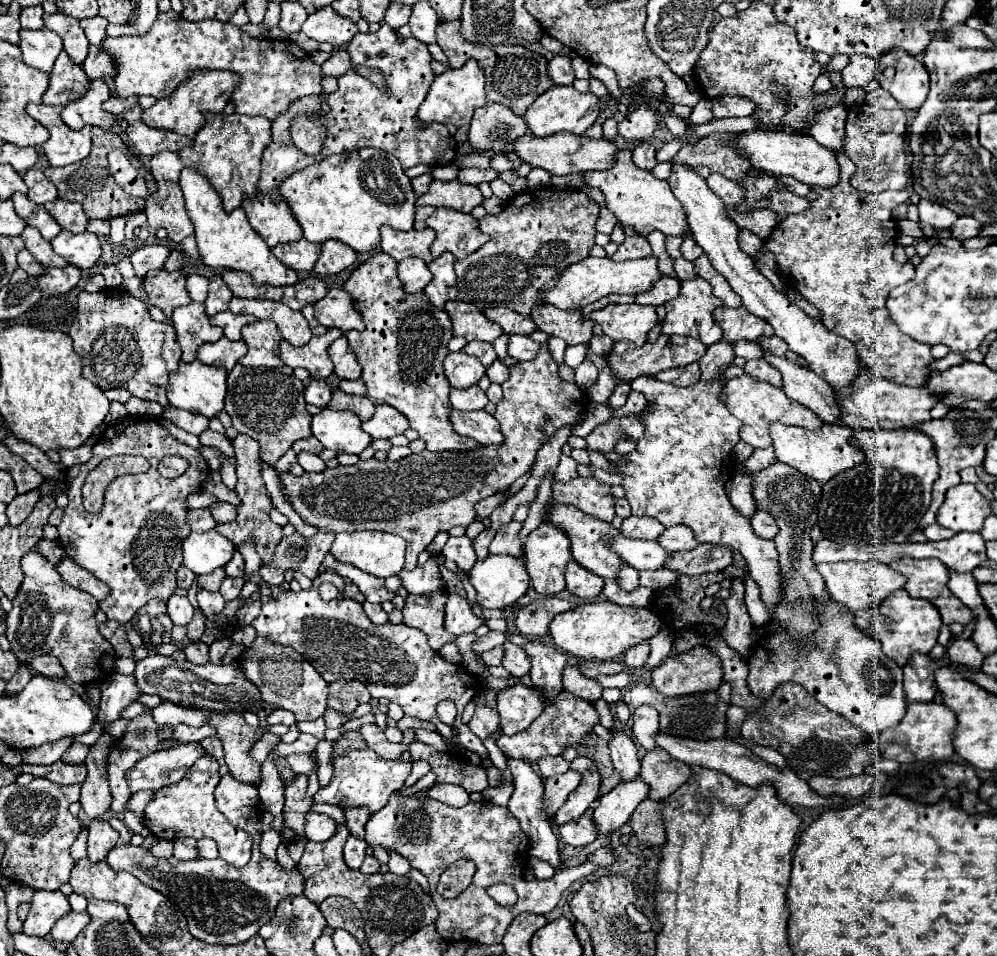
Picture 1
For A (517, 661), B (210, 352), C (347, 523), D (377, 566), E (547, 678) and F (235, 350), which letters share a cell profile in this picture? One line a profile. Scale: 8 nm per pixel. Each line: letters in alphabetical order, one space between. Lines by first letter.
A
B F
C
D
E

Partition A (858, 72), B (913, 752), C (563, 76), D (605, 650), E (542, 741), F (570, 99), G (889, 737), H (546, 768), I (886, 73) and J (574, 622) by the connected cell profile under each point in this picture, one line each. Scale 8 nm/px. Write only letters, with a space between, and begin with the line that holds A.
A
B G
C
D J
E
F
H
I

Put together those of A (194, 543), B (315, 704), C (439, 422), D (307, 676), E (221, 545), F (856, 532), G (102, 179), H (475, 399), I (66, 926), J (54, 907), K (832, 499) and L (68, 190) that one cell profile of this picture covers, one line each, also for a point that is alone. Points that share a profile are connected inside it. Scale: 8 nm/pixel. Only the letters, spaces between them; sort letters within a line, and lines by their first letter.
A E
B D
C
F K
G L
H
I
J

